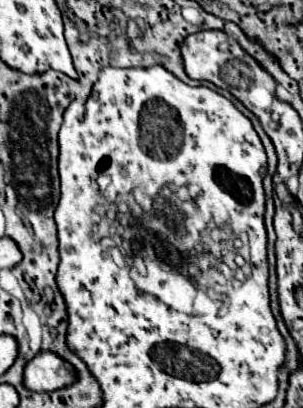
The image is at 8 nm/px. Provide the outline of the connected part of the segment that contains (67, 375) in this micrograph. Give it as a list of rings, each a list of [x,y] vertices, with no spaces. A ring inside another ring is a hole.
[[[39,352],[25,364],[23,384],[27,390],[53,392],[71,384],[71,380],[75,380],[71,364],[63,364],[63,360],[59,360],[53,352]]]

